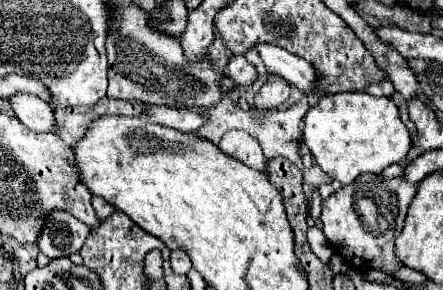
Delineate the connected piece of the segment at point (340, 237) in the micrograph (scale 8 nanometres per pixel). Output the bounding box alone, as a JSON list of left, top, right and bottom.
[323,174,417,274]

